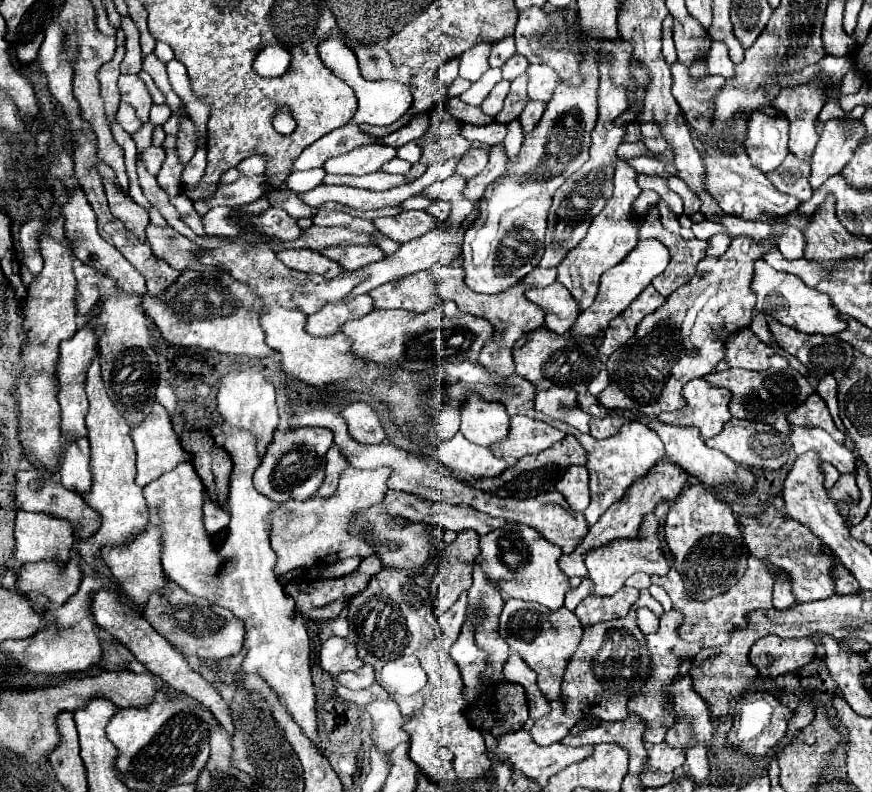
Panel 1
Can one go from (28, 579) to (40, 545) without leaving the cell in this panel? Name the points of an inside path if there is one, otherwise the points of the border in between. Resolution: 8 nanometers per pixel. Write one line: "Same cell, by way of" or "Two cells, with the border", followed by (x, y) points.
Two cells, with the border (17, 578), (25, 565), (46, 561), (57, 563), (61, 568), (67, 564), (70, 557)

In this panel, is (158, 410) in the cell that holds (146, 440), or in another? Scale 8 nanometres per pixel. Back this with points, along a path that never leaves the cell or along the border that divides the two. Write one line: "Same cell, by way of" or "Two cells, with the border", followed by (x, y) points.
Same cell, by way of (158, 426)

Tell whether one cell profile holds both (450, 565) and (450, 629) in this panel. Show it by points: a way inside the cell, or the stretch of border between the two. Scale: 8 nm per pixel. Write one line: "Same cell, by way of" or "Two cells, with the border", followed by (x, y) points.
Two cells, with the border (441, 615), (451, 609), (459, 600), (459, 597), (464, 592), (467, 592)

